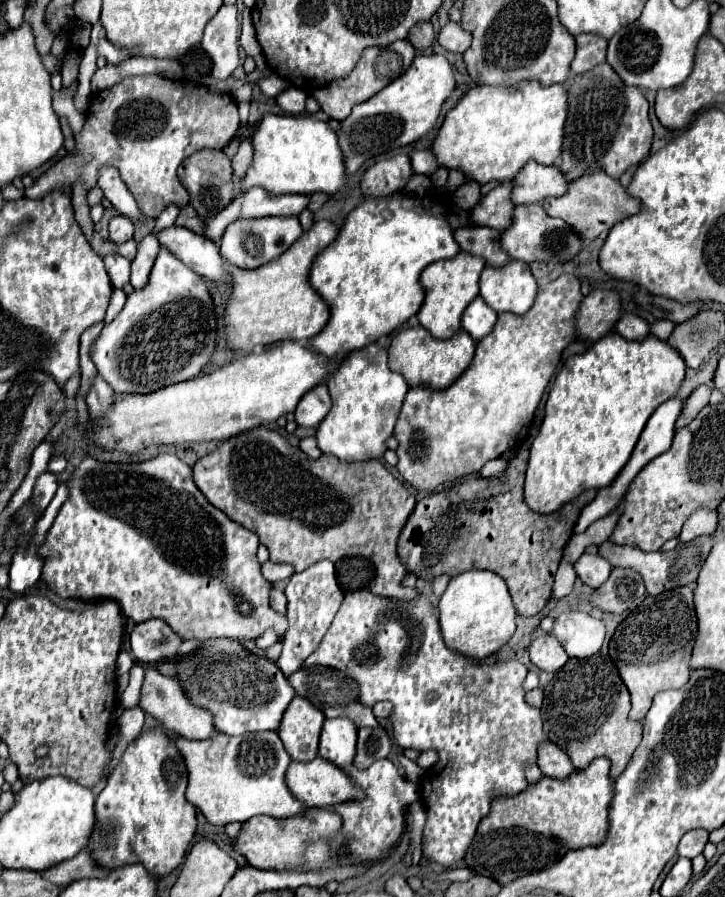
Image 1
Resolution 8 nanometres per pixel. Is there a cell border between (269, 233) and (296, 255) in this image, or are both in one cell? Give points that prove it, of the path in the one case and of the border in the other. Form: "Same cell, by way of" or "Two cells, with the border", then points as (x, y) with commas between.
Two cells, with the border (250, 269), (260, 268), (260, 265), (269, 264), (269, 262), (276, 260), (276, 257), (283, 255), (284, 251), (287, 251), (303, 235), (303, 232)

